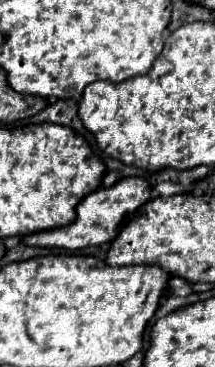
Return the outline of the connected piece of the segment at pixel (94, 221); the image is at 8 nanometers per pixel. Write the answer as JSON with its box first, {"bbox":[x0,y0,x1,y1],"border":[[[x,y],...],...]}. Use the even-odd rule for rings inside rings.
{"bbox":[22,177,152,251],"border":[[[126,177],[126,179],[120,179],[112,187],[98,189],[98,191],[86,195],[86,199],[82,199],[80,205],[78,205],[78,209],[76,209],[78,217],[76,217],[76,221],[72,225],[62,227],[62,229],[52,229],[52,231],[36,233],[36,235],[30,235],[30,237],[26,237],[22,241],[26,245],[62,247],[62,249],[70,249],[70,251],[76,251],[76,249],[82,249],[82,247],[88,247],[88,245],[104,245],[104,243],[110,243],[120,233],[122,225],[126,221],[130,221],[130,217],[136,213],[136,209],[150,199],[150,193],[152,193],[152,187],[142,177]]]}

